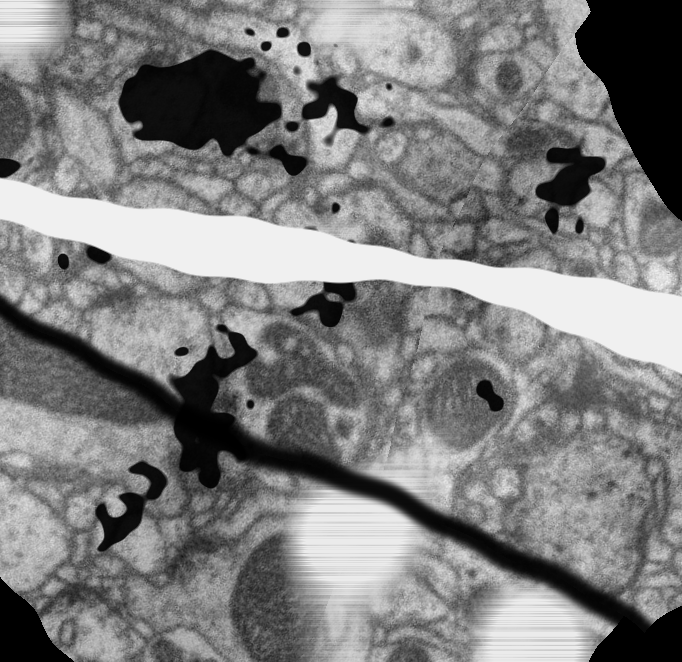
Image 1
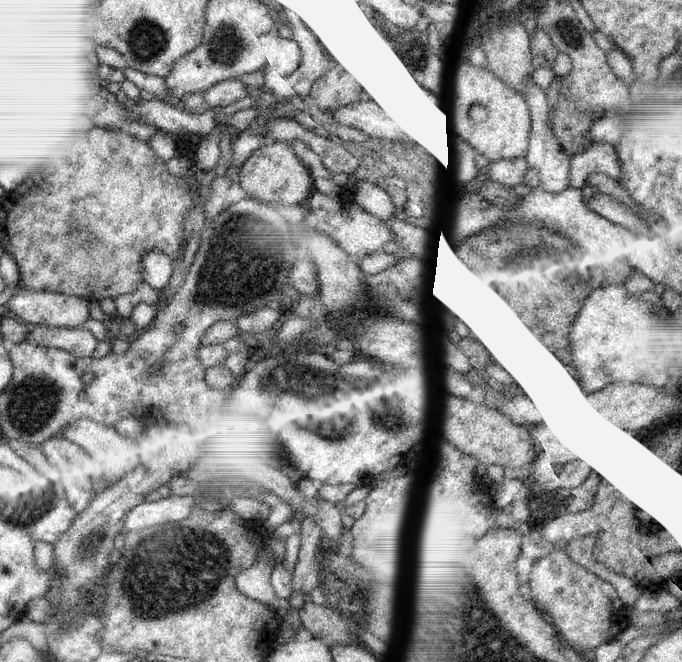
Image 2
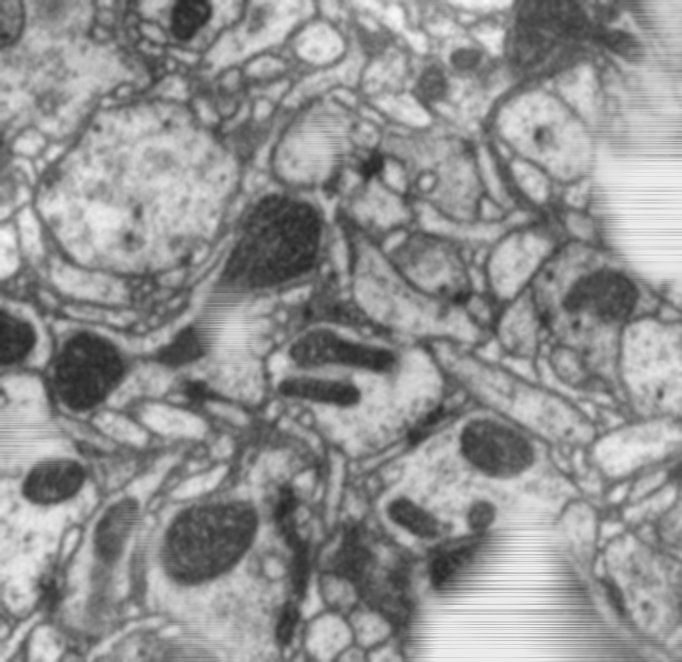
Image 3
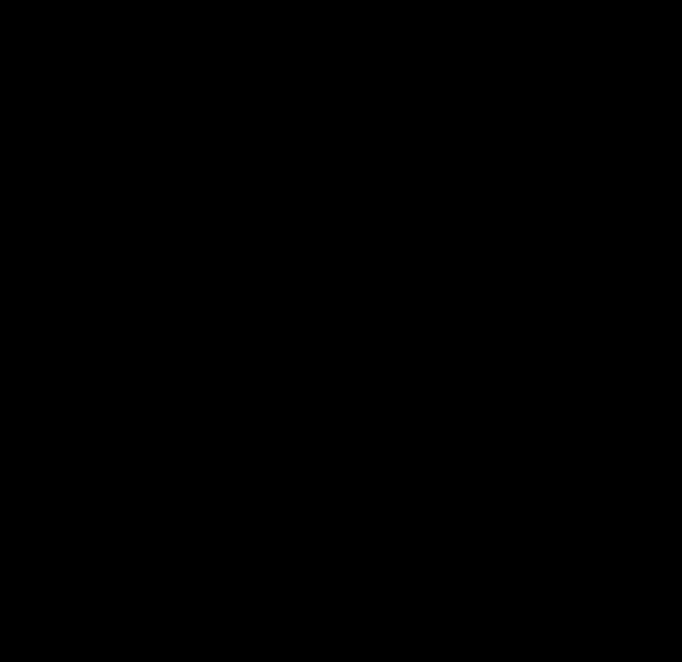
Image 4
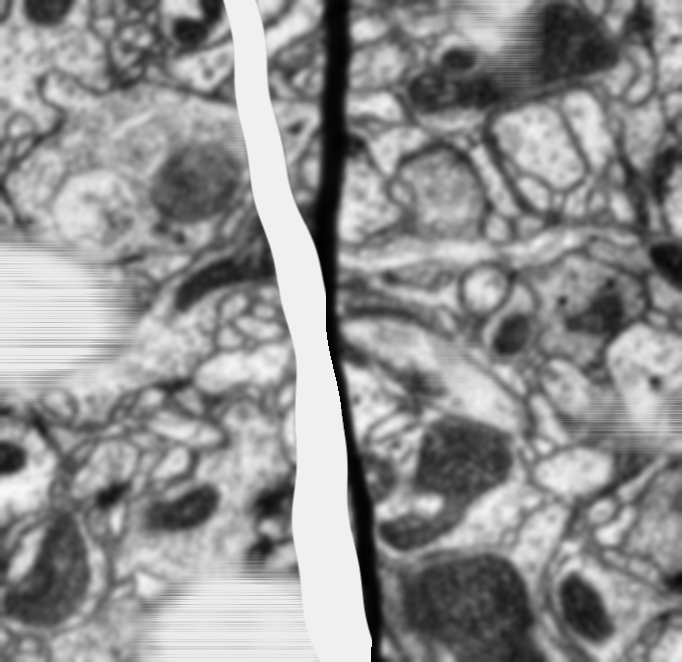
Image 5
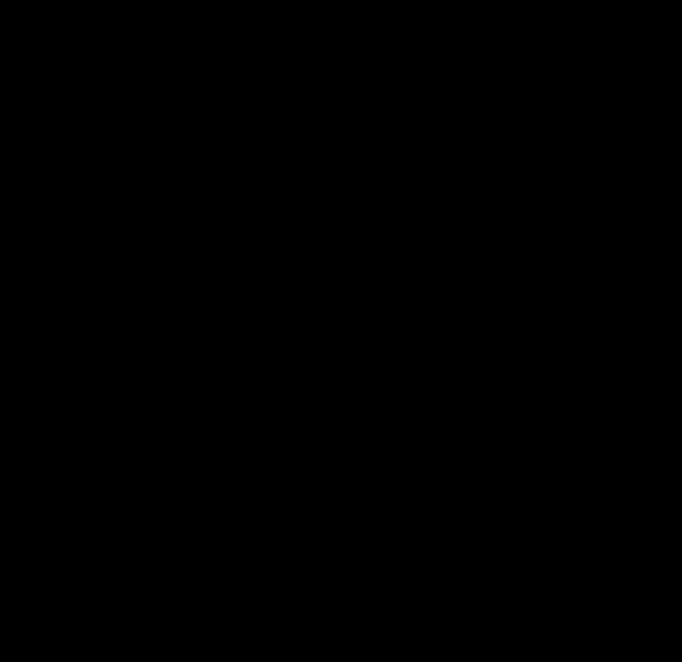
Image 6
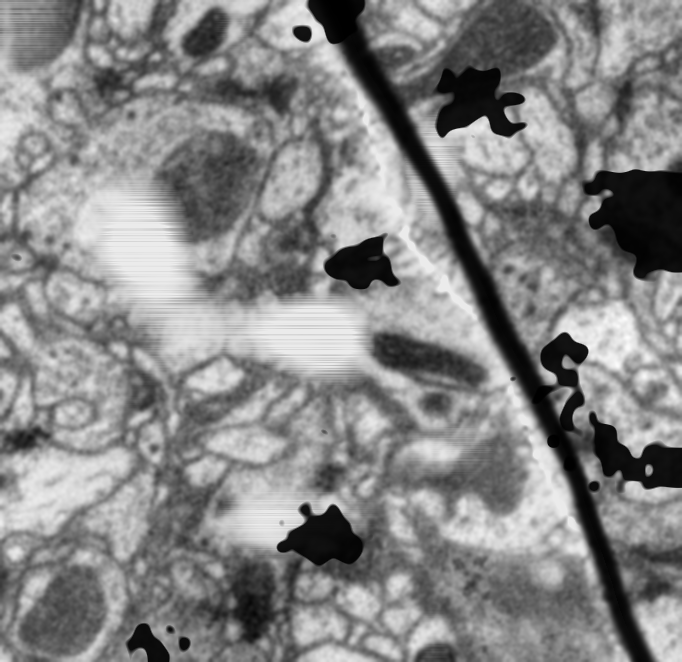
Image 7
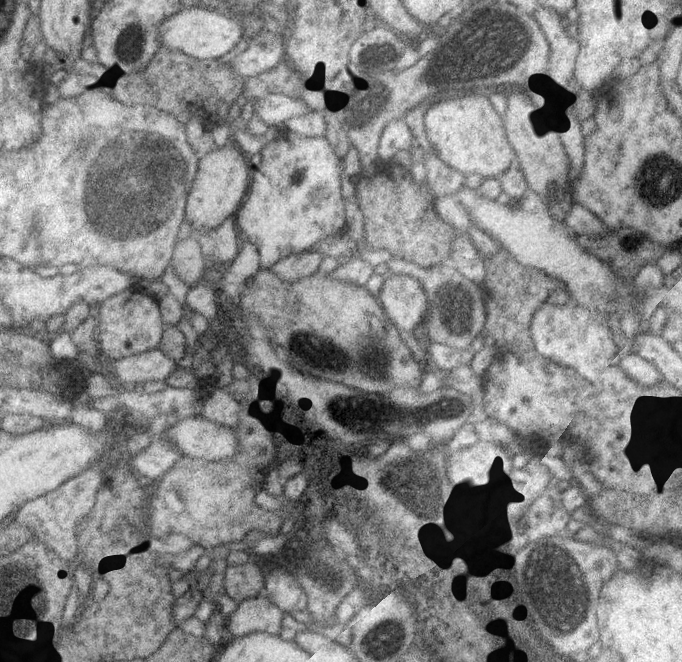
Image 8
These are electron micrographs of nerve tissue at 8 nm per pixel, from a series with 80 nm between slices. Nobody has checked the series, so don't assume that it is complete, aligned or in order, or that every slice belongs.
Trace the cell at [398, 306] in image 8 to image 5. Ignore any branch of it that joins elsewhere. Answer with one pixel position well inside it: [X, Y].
[484, 287]

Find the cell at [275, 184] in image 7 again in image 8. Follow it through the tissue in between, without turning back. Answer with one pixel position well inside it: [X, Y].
[222, 179]

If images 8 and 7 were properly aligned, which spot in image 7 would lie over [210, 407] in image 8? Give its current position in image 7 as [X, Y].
[274, 411]

